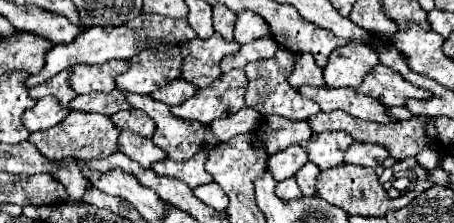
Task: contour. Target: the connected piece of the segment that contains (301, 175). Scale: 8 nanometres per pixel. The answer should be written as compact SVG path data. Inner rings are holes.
M312 162L304 164L298 172L296 172L296 182L302 190L304 196L314 196L316 194L316 182L318 182L318 166L312 166Z

